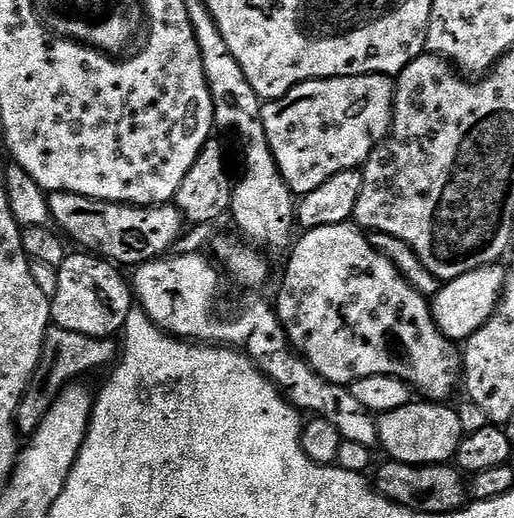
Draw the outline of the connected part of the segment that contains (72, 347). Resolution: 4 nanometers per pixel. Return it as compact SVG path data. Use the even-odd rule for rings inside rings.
M51 327L45 332L45 349L41 352L41 362L37 368L35 387L25 392L21 400L19 414L19 429L22 434L31 435L41 425L47 411L55 403L55 399L69 385L78 379L85 379L88 373L101 369L109 360L112 362L118 356L119 349L113 346L112 340L91 335L79 335L75 331L67 331Z

